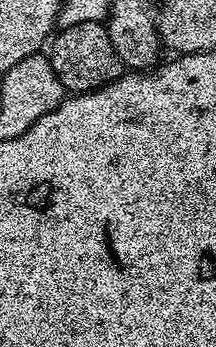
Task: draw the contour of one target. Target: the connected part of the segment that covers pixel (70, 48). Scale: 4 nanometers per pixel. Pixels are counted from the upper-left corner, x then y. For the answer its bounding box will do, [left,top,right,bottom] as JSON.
[48,21,124,95]

